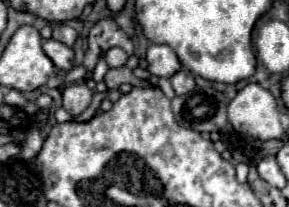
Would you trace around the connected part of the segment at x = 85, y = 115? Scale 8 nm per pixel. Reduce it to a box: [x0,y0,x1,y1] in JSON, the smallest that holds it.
[74,92,104,122]

